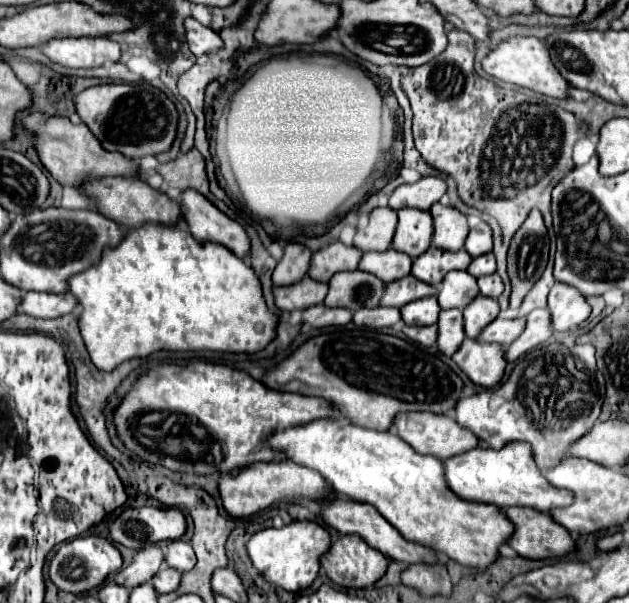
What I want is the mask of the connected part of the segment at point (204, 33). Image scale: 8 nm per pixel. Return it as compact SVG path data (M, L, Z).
M193 17L185 19L185 37L187 37L189 49L193 55L203 55L203 53L209 53L211 49L217 49L223 45L219 33L215 33L211 27L201 25Z

